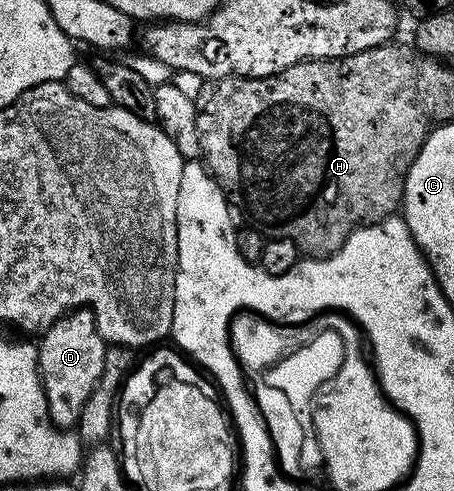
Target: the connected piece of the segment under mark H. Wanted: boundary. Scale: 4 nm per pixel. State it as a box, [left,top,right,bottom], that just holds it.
[196,45,430,258]

